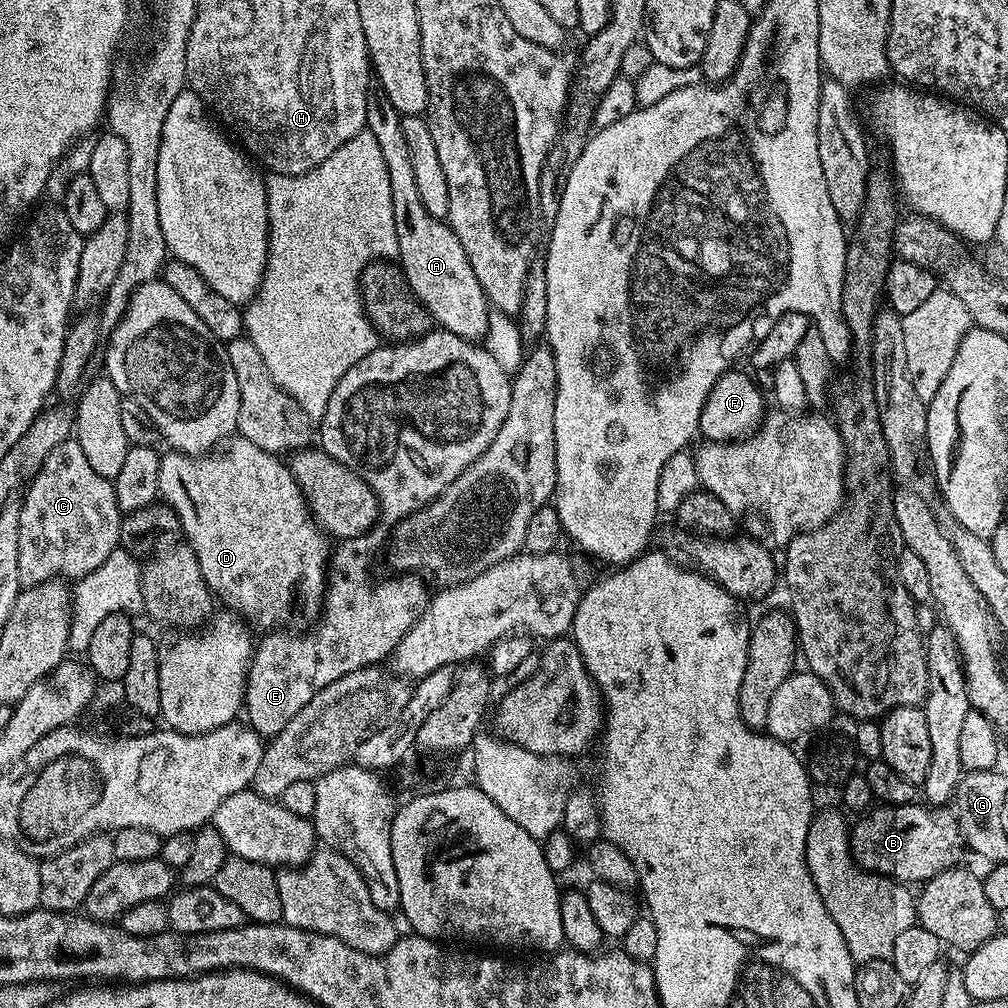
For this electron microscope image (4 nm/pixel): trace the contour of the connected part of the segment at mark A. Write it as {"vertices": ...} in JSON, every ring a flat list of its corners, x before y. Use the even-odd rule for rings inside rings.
{"vertices":[[383,94,369,99,366,118,366,130,374,134,378,141,378,150,382,150,382,159,386,162,386,174,390,174,390,202,394,206,394,234,398,242,398,267,403,272,408,288,416,301,432,315,433,321,443,331,458,334,463,340,479,341,488,331,490,305,482,286,478,282,478,274,474,274,474,266,470,266,470,258,466,258,466,250,462,250,462,242,458,242,458,234,444,220,434,218,424,206,418,195,418,186,414,179,414,166,410,162,410,150,406,147,406,138,402,135,401,114]]}

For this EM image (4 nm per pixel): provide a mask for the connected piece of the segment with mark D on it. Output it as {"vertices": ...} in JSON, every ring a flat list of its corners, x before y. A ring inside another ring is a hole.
{"vertices":[[243,438,229,439,219,450,212,450,199,456,188,456,184,452,168,450,160,457,160,496,175,510,180,522,179,531,182,535,184,534,183,539,191,546,198,558,198,566,202,570,204,581,208,584,208,591,219,599,221,596,237,612,233,612,237,617,243,618,249,625,255,626,257,624,260,628,266,628,264,630,275,629,279,625,276,624,279,620,286,619,291,614,292,603,296,599,300,599,304,604,319,605,324,599,326,573,330,568,330,544,328,548,330,537,313,520,312,511,304,500,304,495,294,478,291,467,285,461,283,464,280,460,283,459,279,455,262,450,258,446,254,446,254,442]]}

